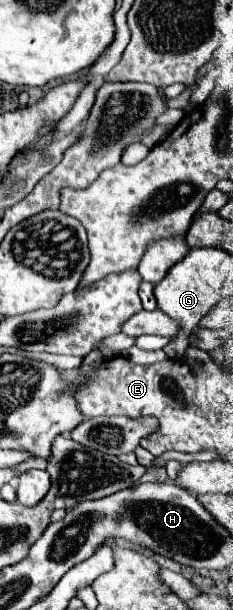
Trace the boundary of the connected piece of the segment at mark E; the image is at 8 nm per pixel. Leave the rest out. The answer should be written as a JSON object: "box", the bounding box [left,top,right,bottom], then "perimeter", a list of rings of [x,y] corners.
{"box":[77,357,213,457],"perimeter":[[[115,357],[103,361],[103,365],[97,369],[97,377],[89,381],[83,387],[83,391],[79,391],[77,401],[87,417],[99,417],[99,415],[157,417],[161,429],[141,441],[141,447],[157,457],[171,449],[183,453],[213,449],[207,411],[199,407],[195,393],[197,393],[197,381],[191,367],[185,361],[165,359],[153,365],[135,365],[127,357]]]}

